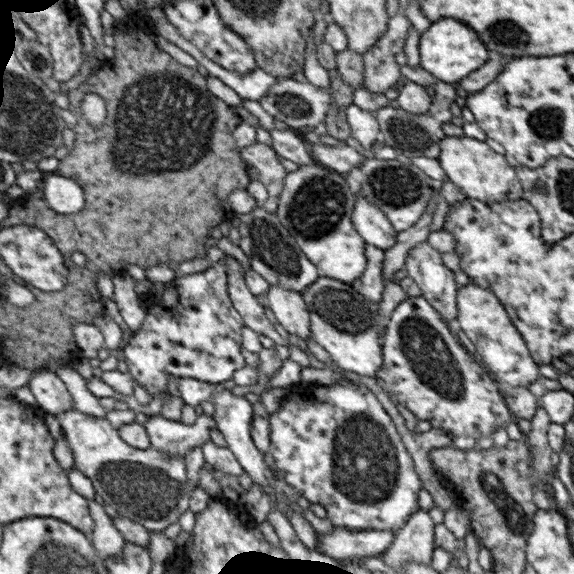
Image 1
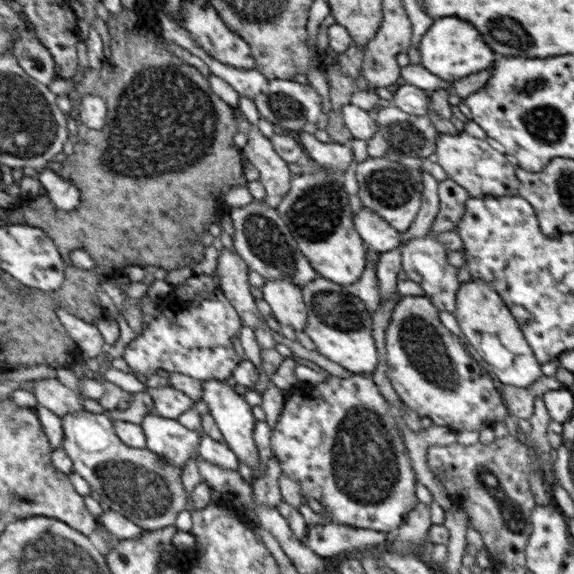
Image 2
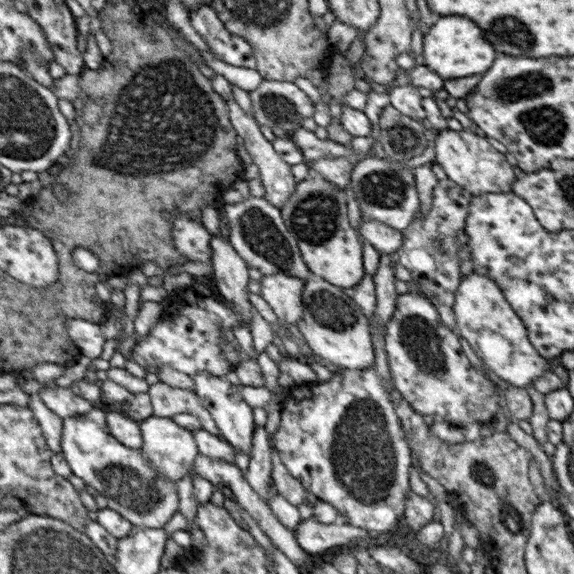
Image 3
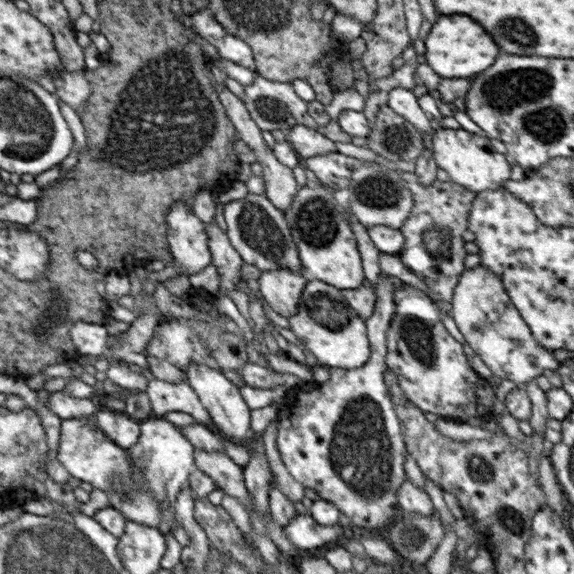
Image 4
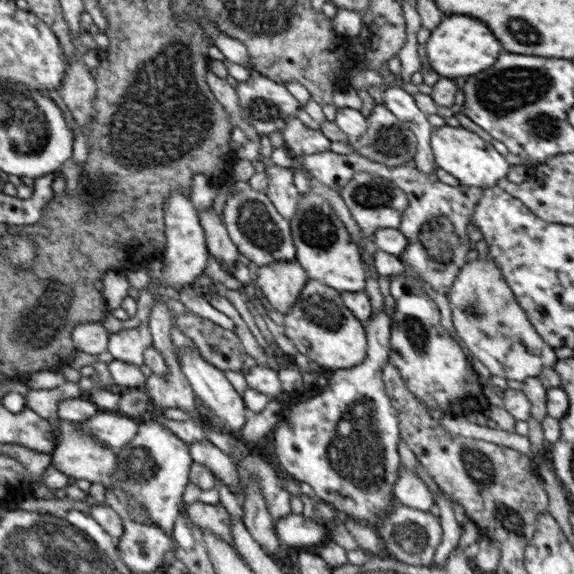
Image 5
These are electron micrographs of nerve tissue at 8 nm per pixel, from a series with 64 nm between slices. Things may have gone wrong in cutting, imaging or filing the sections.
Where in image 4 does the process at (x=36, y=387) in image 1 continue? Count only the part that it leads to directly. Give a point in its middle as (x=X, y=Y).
(x=69, y=408)

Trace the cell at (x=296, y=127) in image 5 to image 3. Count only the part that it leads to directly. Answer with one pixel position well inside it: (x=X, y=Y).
(x=313, y=148)

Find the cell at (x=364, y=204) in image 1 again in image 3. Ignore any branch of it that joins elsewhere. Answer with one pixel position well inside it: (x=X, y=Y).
(x=387, y=240)

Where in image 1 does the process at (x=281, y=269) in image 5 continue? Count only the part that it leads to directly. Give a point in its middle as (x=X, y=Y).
(x=288, y=308)

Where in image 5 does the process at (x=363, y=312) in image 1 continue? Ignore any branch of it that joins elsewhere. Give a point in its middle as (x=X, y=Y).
(x=320, y=326)

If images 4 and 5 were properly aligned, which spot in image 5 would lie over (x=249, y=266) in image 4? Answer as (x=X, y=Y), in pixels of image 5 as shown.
(x=249, y=266)

